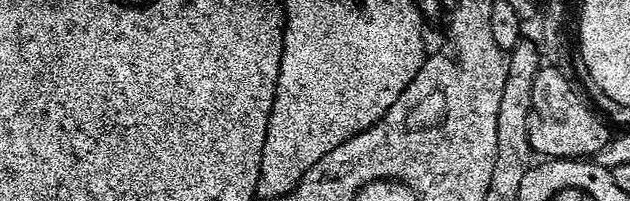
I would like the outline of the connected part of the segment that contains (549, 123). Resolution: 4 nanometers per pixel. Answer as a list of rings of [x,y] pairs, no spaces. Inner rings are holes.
[[[540,66],[533,81],[533,105],[529,113],[529,141],[536,156],[586,160],[605,149],[613,137],[613,131],[606,127],[608,124],[592,110],[580,92],[579,95],[574,85],[557,68]]]

